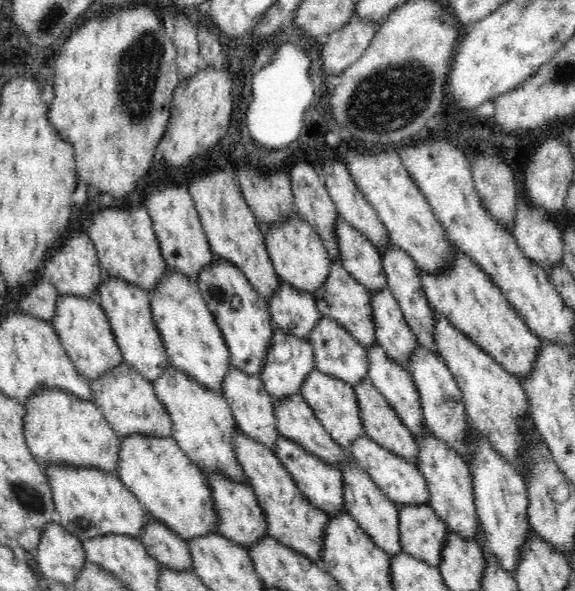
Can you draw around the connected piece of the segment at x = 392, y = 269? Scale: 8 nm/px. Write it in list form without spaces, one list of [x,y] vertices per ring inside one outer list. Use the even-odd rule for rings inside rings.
[[[391,242],[384,252],[380,252],[380,257],[382,258],[386,279],[388,279],[387,287],[396,297],[400,309],[404,313],[404,318],[408,325],[410,325],[410,329],[412,329],[412,333],[418,337],[418,342],[421,346],[430,352],[436,353],[436,341],[434,341],[436,315],[434,315],[435,310],[426,300],[426,293],[422,289],[422,283],[420,283],[420,277],[418,277],[419,267],[415,265],[414,260],[406,252]]]

